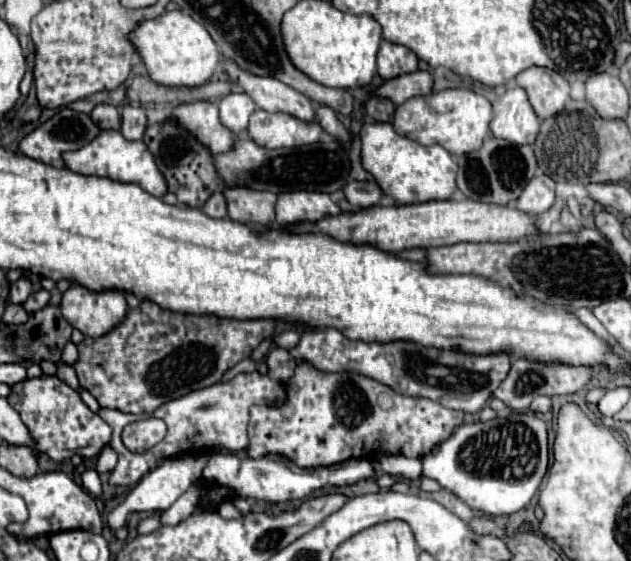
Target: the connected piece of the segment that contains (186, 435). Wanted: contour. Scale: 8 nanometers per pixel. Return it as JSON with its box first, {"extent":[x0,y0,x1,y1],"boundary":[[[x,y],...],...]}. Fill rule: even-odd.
{"extent":[99,371,285,487],"boundary":[[[253,371],[253,373],[239,373],[229,381],[215,383],[207,389],[197,389],[195,393],[187,393],[175,401],[163,403],[159,409],[155,409],[151,415],[127,415],[115,409],[99,409],[101,419],[105,419],[113,427],[113,437],[109,447],[119,455],[119,461],[115,469],[109,475],[109,485],[123,485],[123,487],[133,487],[141,481],[145,473],[149,473],[153,467],[157,467],[163,459],[183,455],[183,451],[213,451],[213,449],[227,449],[231,453],[243,451],[249,445],[247,439],[247,421],[249,421],[249,407],[255,403],[275,403],[275,401],[285,401],[285,387],[267,375]],[[143,417],[157,417],[163,419],[167,425],[167,435],[163,437],[161,443],[157,443],[153,449],[137,455],[131,453],[123,441],[121,441],[121,431],[127,423],[139,421]]]}

